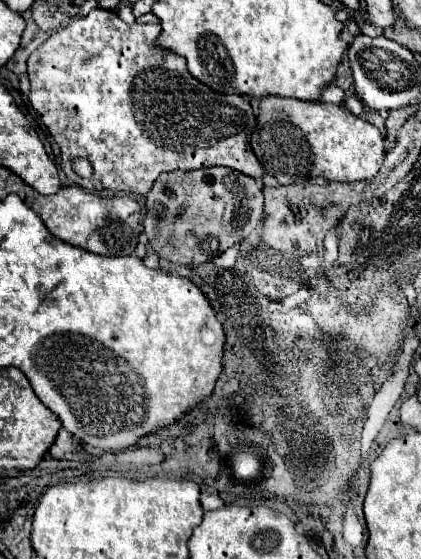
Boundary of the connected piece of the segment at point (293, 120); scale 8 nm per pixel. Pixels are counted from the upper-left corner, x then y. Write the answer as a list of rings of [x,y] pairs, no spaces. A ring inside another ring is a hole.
[[[266,96],[260,100],[258,126],[252,134],[252,150],[264,170],[280,184],[306,182],[314,176],[336,182],[368,180],[378,174],[386,156],[384,136],[380,130],[354,116],[344,106],[302,102],[280,96]]]

